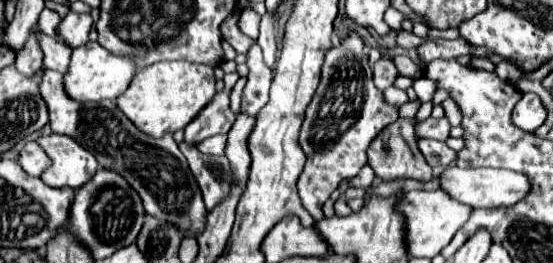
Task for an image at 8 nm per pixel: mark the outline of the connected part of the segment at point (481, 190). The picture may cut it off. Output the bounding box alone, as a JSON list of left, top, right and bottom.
[440,165,532,209]

